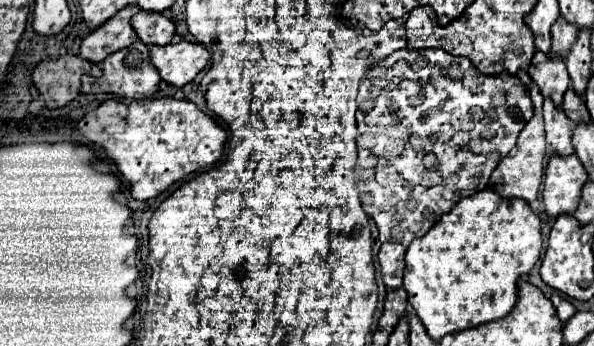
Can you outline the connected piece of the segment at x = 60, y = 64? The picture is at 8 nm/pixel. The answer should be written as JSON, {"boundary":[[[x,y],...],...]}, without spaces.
{"boundary":[[[66,54],[40,62],[32,72],[32,80],[48,108],[62,108],[78,96],[82,74],[100,76],[102,68],[80,56]]]}

